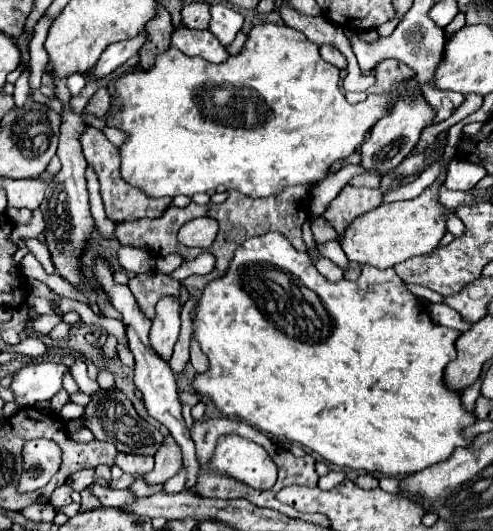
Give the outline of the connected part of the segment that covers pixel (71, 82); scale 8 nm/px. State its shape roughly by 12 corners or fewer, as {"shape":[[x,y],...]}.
{"shape":[[85,76],[67,78],[71,96],[81,94],[85,88]]}

